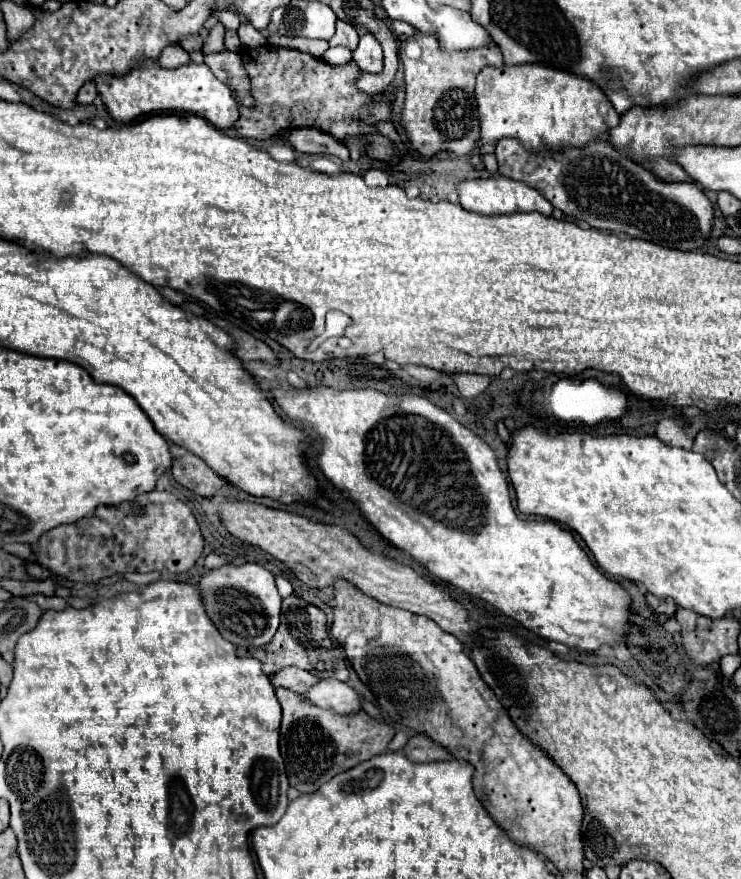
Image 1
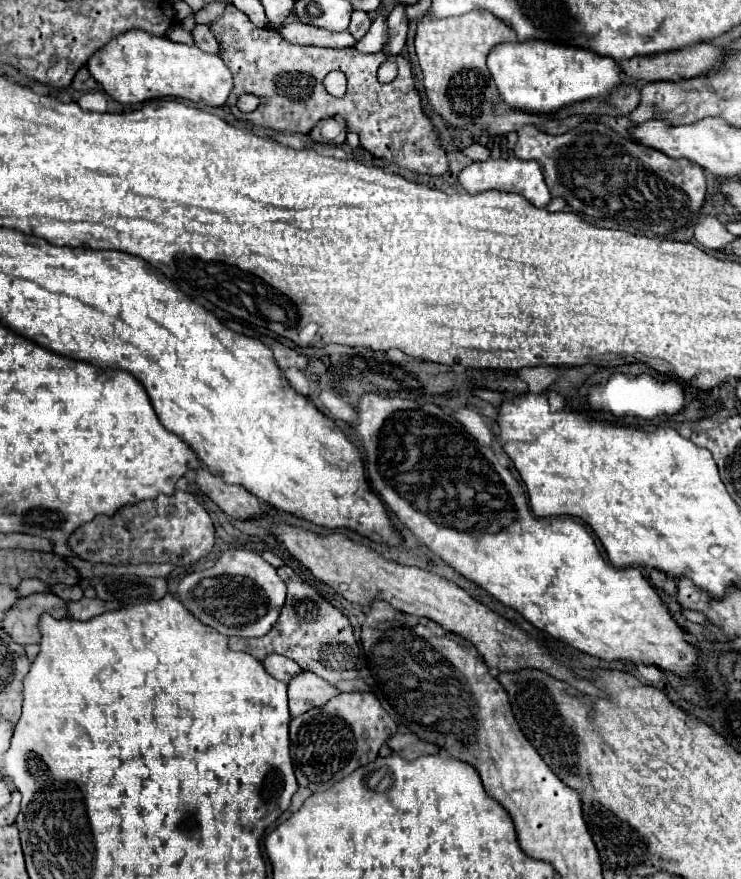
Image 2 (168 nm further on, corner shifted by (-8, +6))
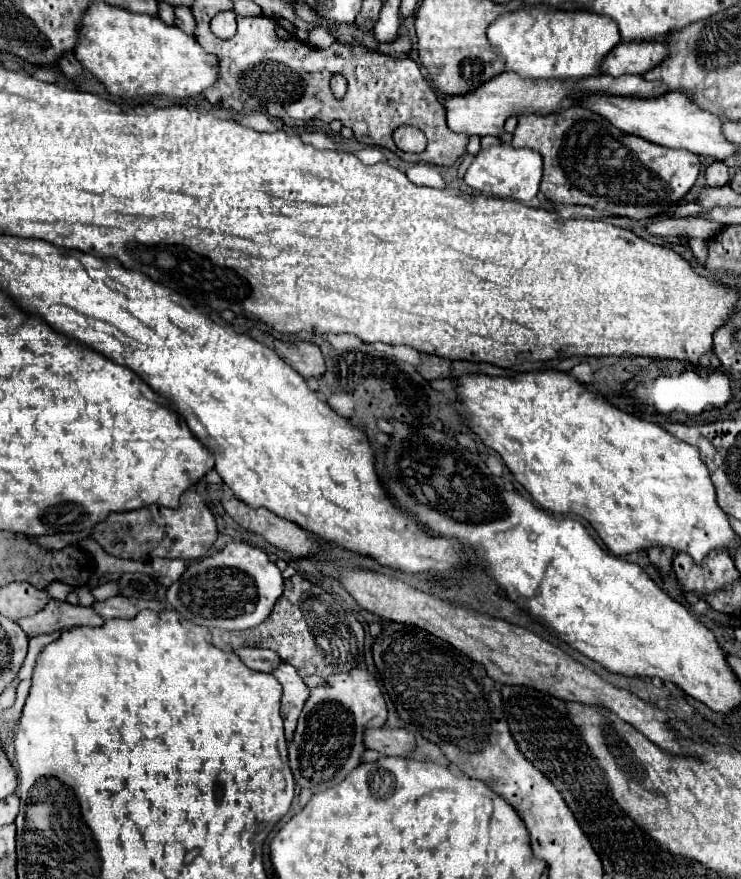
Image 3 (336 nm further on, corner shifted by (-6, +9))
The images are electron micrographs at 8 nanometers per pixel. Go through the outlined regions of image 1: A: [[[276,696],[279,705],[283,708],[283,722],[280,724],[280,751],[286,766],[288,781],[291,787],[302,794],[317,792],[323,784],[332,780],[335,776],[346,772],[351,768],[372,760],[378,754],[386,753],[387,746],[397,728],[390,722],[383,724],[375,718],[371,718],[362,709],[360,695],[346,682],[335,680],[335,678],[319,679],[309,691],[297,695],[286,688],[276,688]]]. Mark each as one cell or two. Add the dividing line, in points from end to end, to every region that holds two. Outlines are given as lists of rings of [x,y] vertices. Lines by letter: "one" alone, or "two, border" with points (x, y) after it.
A: two, border (299, 696), (318, 707), (332, 709), (339, 713), (351, 713), (361, 710)

